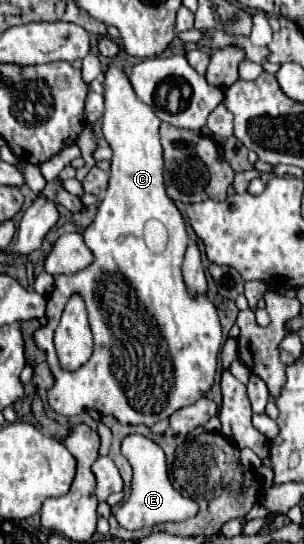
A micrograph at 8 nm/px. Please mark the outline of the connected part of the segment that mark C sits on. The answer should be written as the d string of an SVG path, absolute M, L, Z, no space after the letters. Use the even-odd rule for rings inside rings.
M109 64L109 68L105 70L105 78L103 78L103 96L105 96L105 114L103 114L103 136L105 140L109 142L111 150L113 150L113 158L111 158L111 178L109 178L109 188L105 192L105 198L101 200L99 208L97 208L97 216L93 220L93 224L85 230L85 244L93 250L95 254L95 260L93 264L83 270L83 272L77 272L77 274L71 274L71 276L55 276L55 288L53 292L47 294L47 328L45 330L37 330L35 332L35 344L39 350L45 352L47 356L47 364L51 368L51 374L55 378L55 384L47 390L47 404L61 416L67 416L67 418L73 418L73 416L79 416L83 412L89 412L89 410L97 410L101 414L109 414L109 416L115 416L119 420L119 424L145 424L145 426L153 426L155 422L167 418L167 414L173 414L177 410L181 410L183 406L189 406L189 404L195 404L199 398L207 398L211 388L213 388L213 382L215 382L215 370L217 370L217 354L219 354L219 348L223 344L223 336L221 336L221 326L219 326L219 316L217 316L217 310L213 306L213 302L207 298L207 296L199 296L199 298L191 298L187 294L187 288L185 288L185 282L183 282L183 276L181 276L181 262L183 262L183 254L187 250L187 242L189 242L189 236L187 236L187 228L185 228L185 222L183 222L183 216L181 212L177 210L177 206L169 200L167 192L165 192L165 184L163 184L163 150L161 150L161 142L159 142L159 126L161 126L161 120L155 116L155 112L143 104L127 74ZM149 220L159 220L161 224L165 224L167 228L167 244L165 244L165 250L155 254L147 248L145 240L143 240L143 226L149 222ZM73 292L79 292L87 304L87 312L89 312L89 326L91 326L91 332L93 332L93 340L95 340L95 350L89 358L87 364L83 364L83 368L79 368L77 372L73 374L59 374L59 364L57 364L57 356L55 356L55 346L53 346L53 334L55 334L55 328L59 324L59 318L63 314L63 308L69 300L69 296Z

